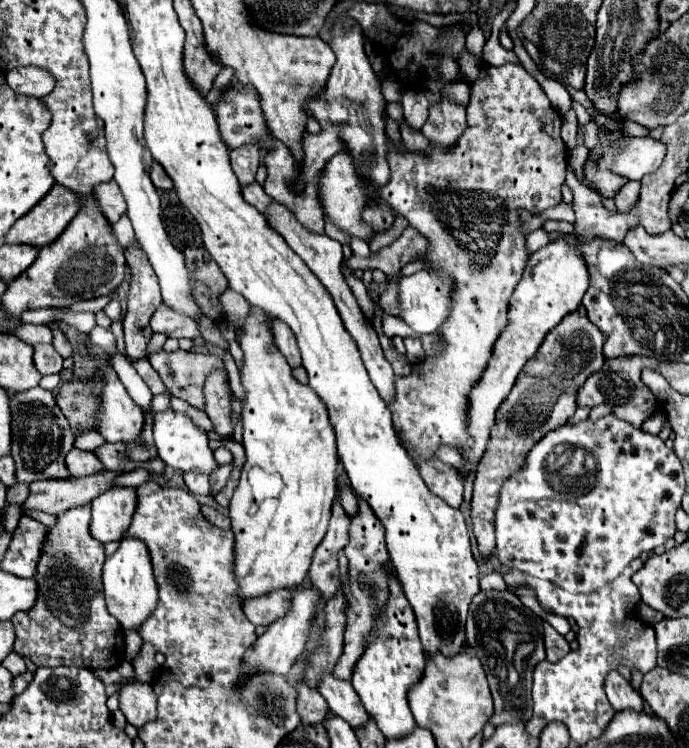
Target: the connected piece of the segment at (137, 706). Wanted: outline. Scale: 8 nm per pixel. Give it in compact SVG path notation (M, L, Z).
M131 682L123 684L119 692L119 708L125 714L127 722L135 728L141 728L145 722L155 718L157 714L157 698L151 684Z

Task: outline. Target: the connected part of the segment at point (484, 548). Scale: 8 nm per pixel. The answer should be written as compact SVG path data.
M579 306L545 336L535 356L523 366L521 374L517 376L513 390L499 406L497 422L491 428L491 438L477 466L471 500L473 534L483 554L489 554L495 548L495 506L503 478L509 478L513 472L523 468L527 452L539 438L543 438L543 434L559 428L573 416L577 408L575 398L579 386L605 362L605 340L607 336L587 318L585 308Z

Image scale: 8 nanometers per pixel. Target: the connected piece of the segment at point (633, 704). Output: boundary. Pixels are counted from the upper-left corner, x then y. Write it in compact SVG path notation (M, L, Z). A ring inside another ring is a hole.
M611 670L607 674L605 692L607 692L607 698L609 698L611 706L613 706L613 710L617 710L617 712L627 710L627 708L643 710L641 696L631 688L631 684L617 670Z

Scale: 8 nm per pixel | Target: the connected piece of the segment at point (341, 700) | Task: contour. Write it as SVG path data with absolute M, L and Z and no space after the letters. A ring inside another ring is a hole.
M327 672L321 678L319 692L327 700L331 712L341 716L345 722L349 722L353 726L353 730L359 730L359 726L367 724L369 714L363 708L357 692L353 690L349 680L337 680L331 672Z

